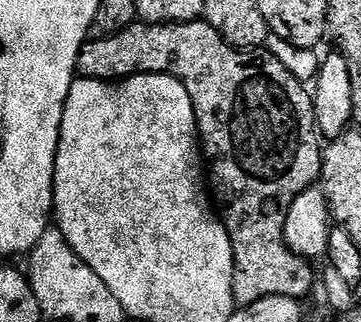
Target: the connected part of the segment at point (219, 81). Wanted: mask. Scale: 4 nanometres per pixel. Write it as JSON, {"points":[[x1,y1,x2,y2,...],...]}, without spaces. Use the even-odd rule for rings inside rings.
{"points":[[202,18,200,20,188,20,187,22,183,22,182,24,146,24,144,22,138,22,136,24,132,24,131,27,123,29,121,32,116,32,115,34,111,34,110,36,97,36,96,38,86,39,85,45,81,48,81,53,79,54,79,58,77,59,77,70,78,73,84,79,87,80,107,80,110,82,116,81,118,78,128,78,130,76,135,76,138,74,144,74,147,76,173,76,183,87,187,90,189,97,193,102,193,109,197,114,197,131,199,133,199,143,203,149,204,159,207,161,207,176,211,181,211,192,215,197,216,203,220,205,222,204,225,207,225,212,223,211,223,223,225,228,229,231,229,237,231,238,231,246,233,247,233,298,234,301,238,305,244,306,246,304,254,304,255,302,259,302,263,298,271,298,272,296,286,296,287,298,291,298,292,300,301,300,305,298,305,295,308,294,309,291,313,288,313,268,314,265,310,263,310,261,306,260,305,257,299,255,297,252,293,252,289,248,289,244,285,240,285,215,287,214,287,210,291,206,291,202,295,202,295,198,299,198,299,194,303,194,303,190,307,190,308,188,314,187,320,181,321,178,321,157,323,155,323,140,317,131,317,119,315,118,315,110,313,109,313,97,311,95,310,89,306,87,302,81,297,80,295,74,291,72,284,65,278,57,275,57,268,50,246,50,243,48,235,48,232,44,228,44,227,41,221,37,219,34,219,30,215,30,215,26,211,26,207,23,207,21]]}

